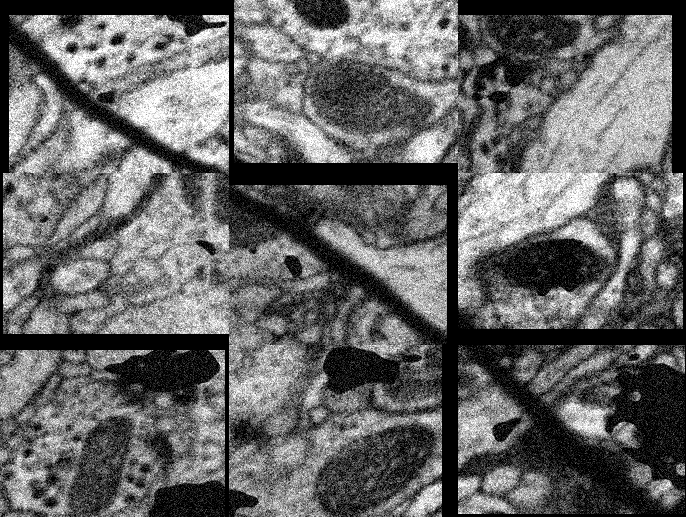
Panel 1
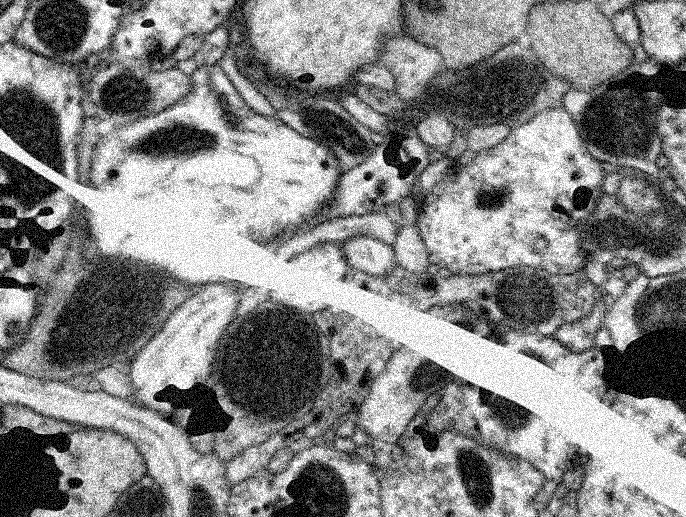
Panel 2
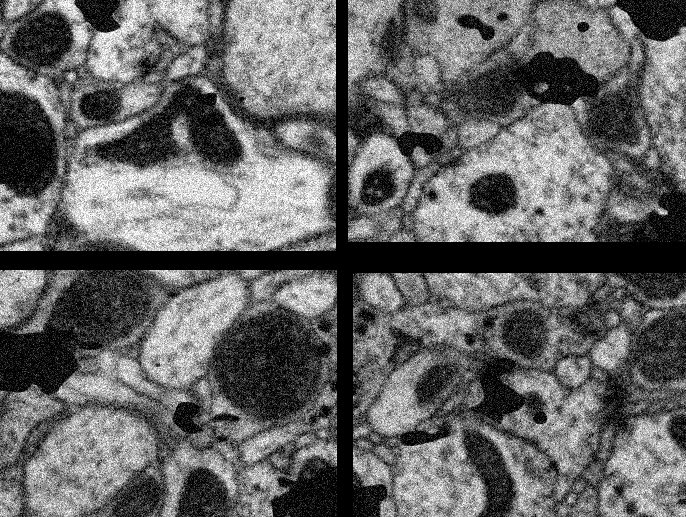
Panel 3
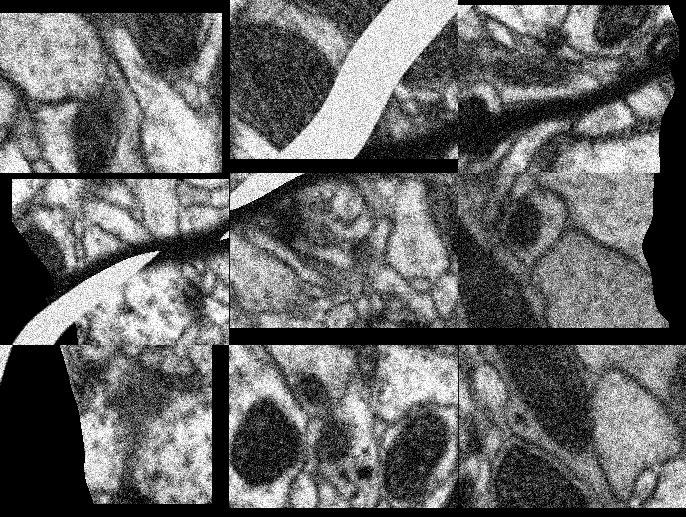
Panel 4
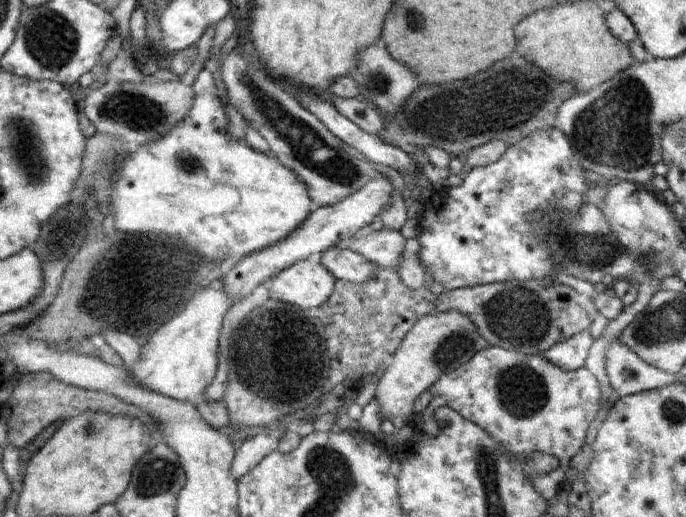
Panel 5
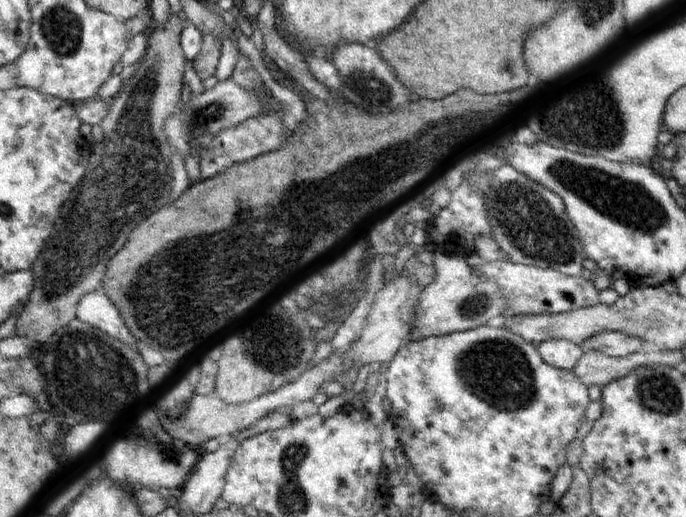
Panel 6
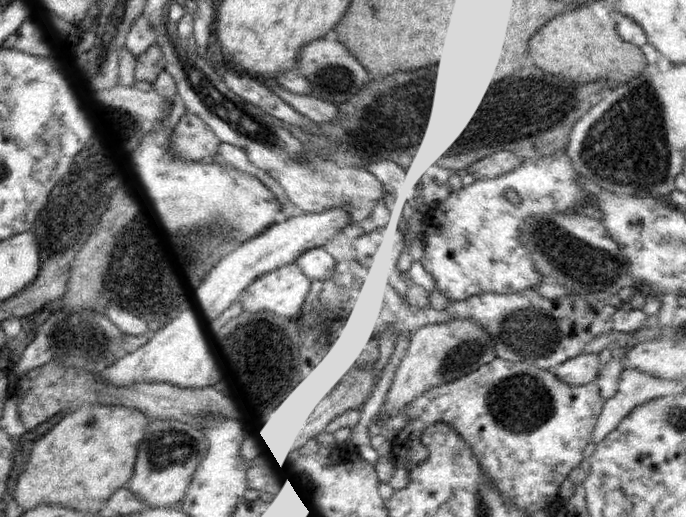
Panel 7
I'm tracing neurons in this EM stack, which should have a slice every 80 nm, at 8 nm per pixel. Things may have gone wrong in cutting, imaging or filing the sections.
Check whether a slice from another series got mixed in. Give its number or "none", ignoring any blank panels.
1

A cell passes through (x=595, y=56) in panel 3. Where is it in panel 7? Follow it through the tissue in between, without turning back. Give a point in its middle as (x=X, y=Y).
(x=585, y=45)

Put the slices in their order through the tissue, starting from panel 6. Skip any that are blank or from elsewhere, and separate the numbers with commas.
6, 4, 7, 5, 2, 3

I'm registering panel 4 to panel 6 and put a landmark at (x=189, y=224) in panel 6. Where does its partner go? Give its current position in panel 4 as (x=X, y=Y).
(x=391, y=121)

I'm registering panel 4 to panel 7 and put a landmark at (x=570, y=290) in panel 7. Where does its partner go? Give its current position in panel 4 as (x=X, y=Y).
(x=384, y=465)

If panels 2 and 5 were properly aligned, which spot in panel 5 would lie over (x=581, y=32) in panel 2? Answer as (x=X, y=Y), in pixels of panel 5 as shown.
(x=576, y=39)

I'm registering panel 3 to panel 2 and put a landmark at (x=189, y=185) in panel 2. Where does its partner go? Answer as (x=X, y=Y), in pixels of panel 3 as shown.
(x=170, y=200)

